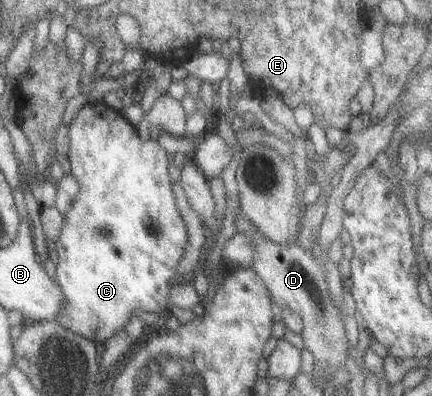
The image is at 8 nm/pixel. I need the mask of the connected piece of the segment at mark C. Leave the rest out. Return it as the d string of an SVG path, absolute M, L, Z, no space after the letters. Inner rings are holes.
M102 100L89 101L79 107L71 118L67 135L68 150L66 156L69 162L69 169L71 170L70 176L75 179L79 191L77 197L73 199L73 203L71 207L69 207L67 213L62 215L62 223L57 240L50 245L55 248L55 253L57 253L57 264L54 265L53 280L54 283L59 286L62 293L61 310L59 310L59 314L55 316L55 322L59 327L76 333L83 339L88 339L101 347L105 339L113 337L113 333L124 329L129 319L134 316L134 312L157 312L163 315L168 310L169 288L171 283L177 279L175 267L177 267L183 255L183 250L187 244L187 235L171 191L167 152L156 140L151 140L149 138L146 141L142 141L139 139L136 128L131 124L128 115L121 114L119 111L106 106Z

